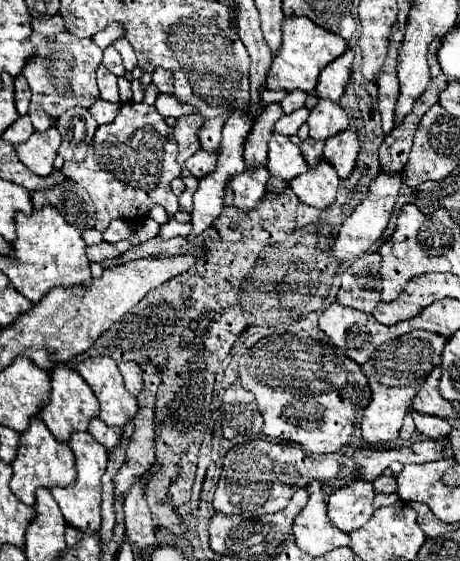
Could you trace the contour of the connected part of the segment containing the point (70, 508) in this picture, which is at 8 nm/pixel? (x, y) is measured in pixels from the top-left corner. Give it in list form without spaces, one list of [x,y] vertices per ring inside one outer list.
[[[76,433],[70,439],[70,449],[74,453],[76,459],[76,483],[62,489],[62,487],[54,487],[50,489],[50,493],[54,495],[64,519],[68,525],[76,527],[82,533],[98,533],[100,525],[102,525],[102,511],[100,511],[100,503],[102,503],[102,473],[106,471],[106,463],[108,463],[108,453],[106,449],[102,449],[102,445],[98,445],[98,441],[94,441],[94,437],[90,437],[90,433]]]

